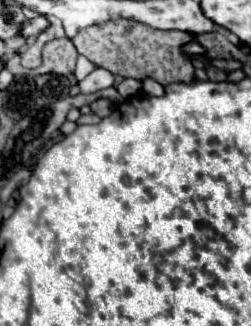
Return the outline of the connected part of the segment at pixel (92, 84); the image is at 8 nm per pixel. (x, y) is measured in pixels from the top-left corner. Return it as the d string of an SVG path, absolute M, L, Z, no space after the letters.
M94 69L90 75L86 75L78 87L80 87L80 93L94 93L94 91L100 91L100 89L108 89L114 85L114 75L106 69Z

